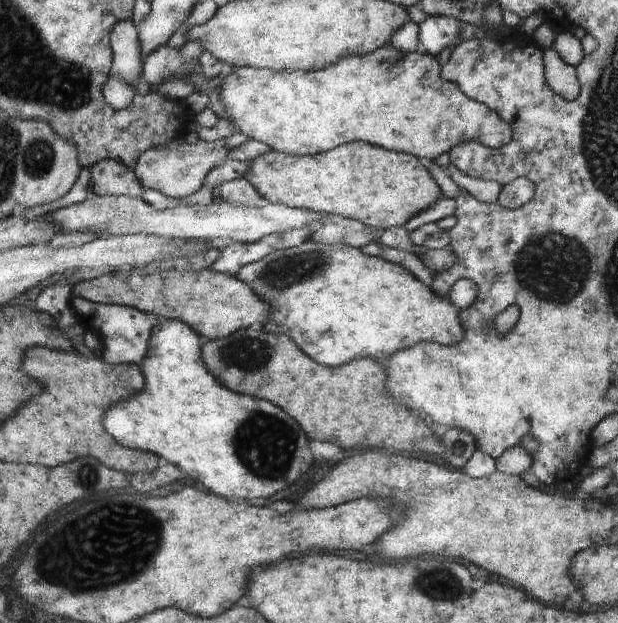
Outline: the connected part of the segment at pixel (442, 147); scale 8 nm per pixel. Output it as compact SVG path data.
M391 43L365 57L347 57L323 71L273 70L241 66L219 85L220 99L231 124L250 139L267 144L271 150L293 156L315 155L349 141L371 141L391 151L411 153L417 158L434 161L443 153L464 142L481 142L490 149L512 141L511 125L501 121L479 101L466 97L461 87L441 77L442 64L431 54L415 51L403 54Z

